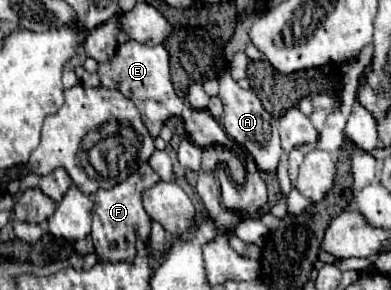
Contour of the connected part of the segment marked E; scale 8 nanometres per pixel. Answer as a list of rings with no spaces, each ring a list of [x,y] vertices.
[[[129,40],[119,45],[119,52],[117,54],[113,54],[105,62],[99,62],[97,80],[99,80],[101,86],[117,86],[117,90],[121,90],[127,98],[133,98],[135,106],[143,114],[143,122],[149,128],[151,136],[159,134],[159,124],[153,124],[147,118],[145,108],[147,108],[147,102],[151,98],[171,98],[171,96],[175,96],[175,92],[171,90],[173,84],[171,84],[171,76],[169,76],[169,54],[167,54],[163,44],[147,46],[135,42],[135,40]]]

